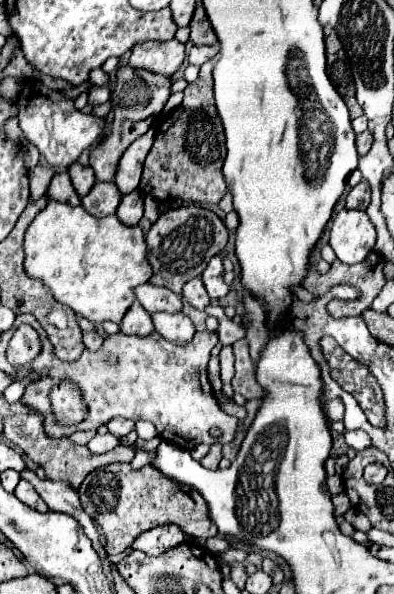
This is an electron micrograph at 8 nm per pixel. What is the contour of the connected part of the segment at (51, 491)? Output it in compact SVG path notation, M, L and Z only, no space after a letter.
M25 468L21 472L21 478L27 480L27 482L31 482L35 486L35 490L39 492L39 496L47 502L49 510L53 510L53 512L65 512L65 514L71 514L73 518L77 518L79 524L83 526L85 534L93 540L93 546L97 548L97 554L101 558L105 556L105 550L99 544L99 532L97 532L93 520L89 518L89 514L83 512L79 496L77 496L75 488L69 482L55 482L51 478L39 478L31 468Z

